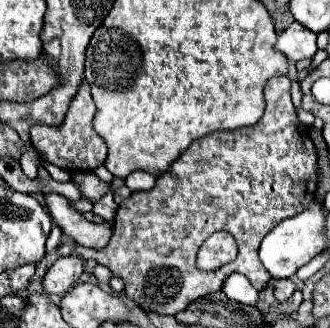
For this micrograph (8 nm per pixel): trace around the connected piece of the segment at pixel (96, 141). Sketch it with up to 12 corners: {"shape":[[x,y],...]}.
{"shape":[[84,81],[62,127],[36,125],[32,145],[66,171],[94,171],[106,143],[92,129]]}

